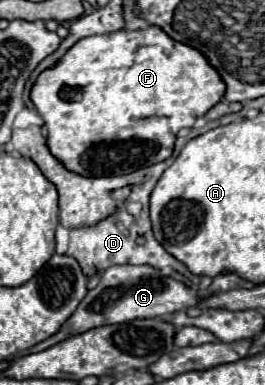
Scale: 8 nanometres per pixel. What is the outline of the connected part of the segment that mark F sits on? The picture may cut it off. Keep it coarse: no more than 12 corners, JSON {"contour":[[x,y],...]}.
{"contour":[[159,26],[79,40],[31,100],[81,176],[167,160],[219,72]]}

